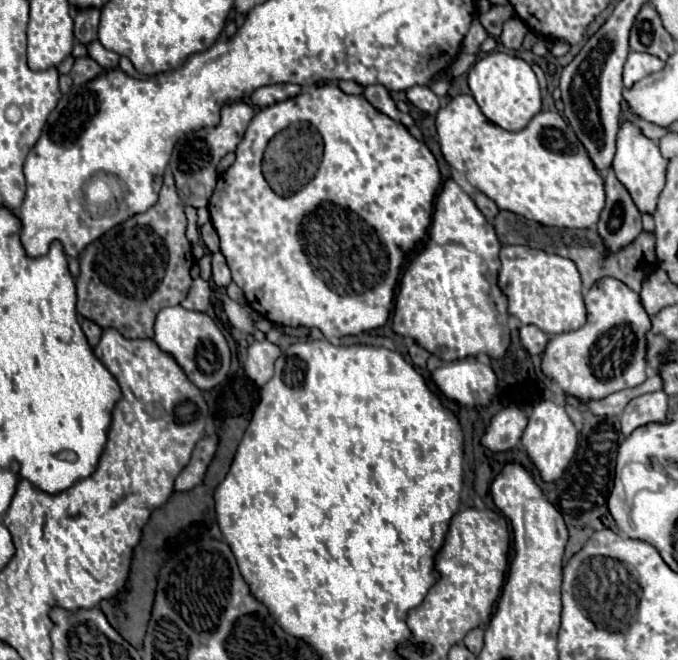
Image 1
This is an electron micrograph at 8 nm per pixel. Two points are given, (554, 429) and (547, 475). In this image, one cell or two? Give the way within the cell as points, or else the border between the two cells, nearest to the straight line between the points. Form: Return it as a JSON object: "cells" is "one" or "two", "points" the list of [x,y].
{"cells":"one","points":[[554,458]]}

